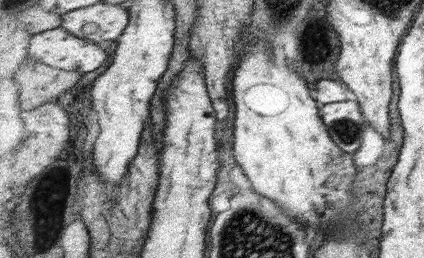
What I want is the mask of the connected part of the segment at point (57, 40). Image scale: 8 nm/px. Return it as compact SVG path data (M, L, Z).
M63 26L32 35L30 41L30 60L61 70L93 72L109 58L106 45L77 37Z

